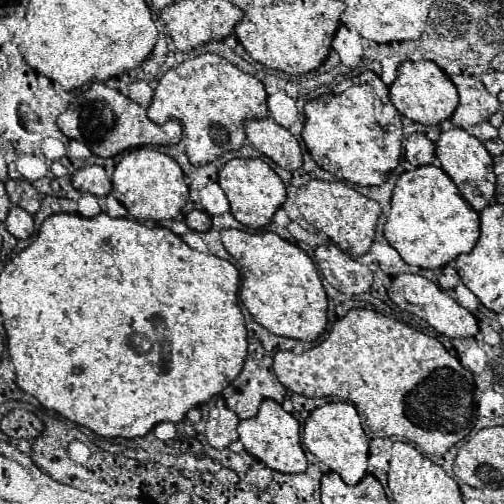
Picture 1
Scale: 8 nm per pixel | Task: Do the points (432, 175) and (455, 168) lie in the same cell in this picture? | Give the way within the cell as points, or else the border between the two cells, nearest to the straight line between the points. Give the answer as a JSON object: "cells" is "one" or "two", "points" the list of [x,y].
{"cells":"two","points":[[435,163],[441,166],[441,169],[455,182],[465,201],[475,211],[479,212]]}

